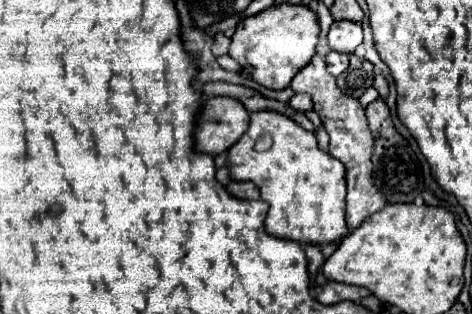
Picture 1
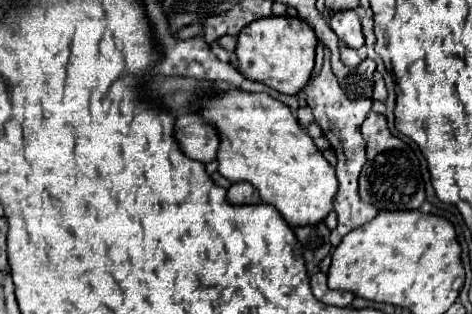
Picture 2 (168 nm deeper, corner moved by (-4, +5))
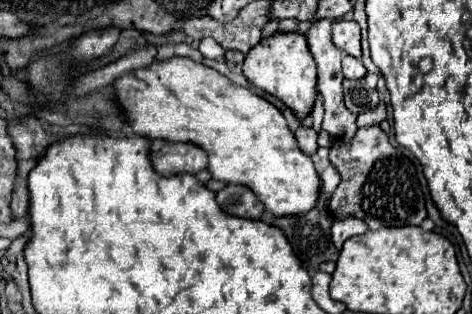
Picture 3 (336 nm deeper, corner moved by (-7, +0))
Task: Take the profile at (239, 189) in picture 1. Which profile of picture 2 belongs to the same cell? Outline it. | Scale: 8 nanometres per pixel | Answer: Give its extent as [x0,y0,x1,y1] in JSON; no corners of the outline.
[228,181,262,205]

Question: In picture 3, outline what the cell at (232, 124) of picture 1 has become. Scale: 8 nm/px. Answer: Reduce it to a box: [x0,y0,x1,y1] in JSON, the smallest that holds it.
[151,140,207,176]

